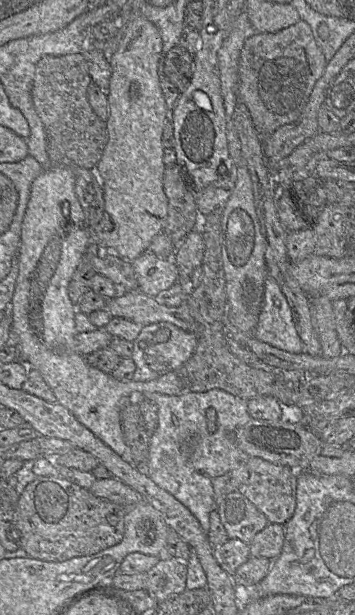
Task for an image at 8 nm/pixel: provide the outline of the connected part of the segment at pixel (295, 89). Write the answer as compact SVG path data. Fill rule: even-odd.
M304 20L275 33L249 37L241 50L238 68L238 102L248 108L262 139L299 119L327 61L311 27Z

